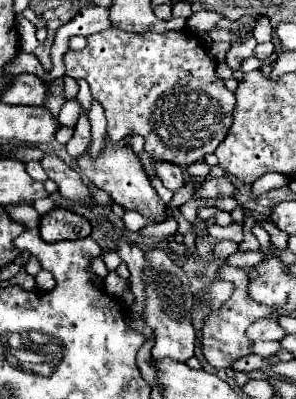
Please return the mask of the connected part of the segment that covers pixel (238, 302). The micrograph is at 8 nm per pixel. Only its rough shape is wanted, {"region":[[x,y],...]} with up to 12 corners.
{"region":[[220,266],[218,280],[232,296],[202,326],[202,354],[228,368],[250,354],[246,328],[270,306],[250,300],[246,272]]}

